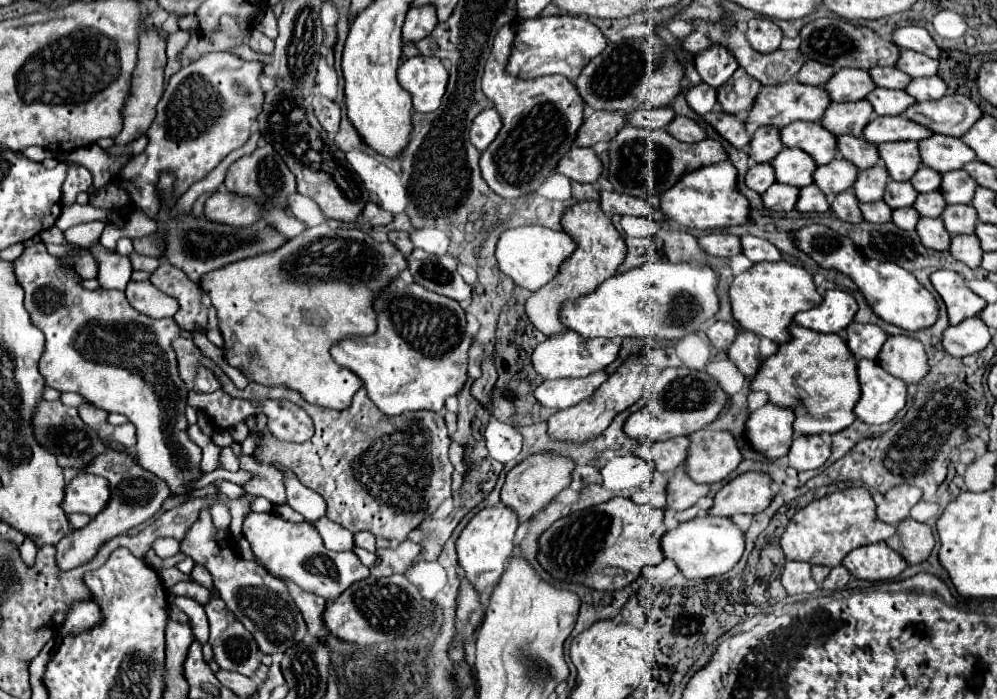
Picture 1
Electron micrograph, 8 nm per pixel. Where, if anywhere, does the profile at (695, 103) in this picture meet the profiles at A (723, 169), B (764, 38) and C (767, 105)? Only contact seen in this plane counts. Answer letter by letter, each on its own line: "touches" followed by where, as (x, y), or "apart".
A: apart
B: apart
C: apart

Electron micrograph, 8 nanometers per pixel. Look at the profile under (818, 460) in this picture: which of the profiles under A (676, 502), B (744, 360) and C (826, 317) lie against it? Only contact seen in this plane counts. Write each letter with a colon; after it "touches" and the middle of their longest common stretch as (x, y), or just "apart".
A: apart
B: apart
C: apart

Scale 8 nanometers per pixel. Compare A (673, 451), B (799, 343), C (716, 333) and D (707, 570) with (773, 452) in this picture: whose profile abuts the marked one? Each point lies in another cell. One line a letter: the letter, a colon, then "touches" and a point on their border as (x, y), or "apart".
A: apart
B: touches (791, 410)
C: apart
D: apart

